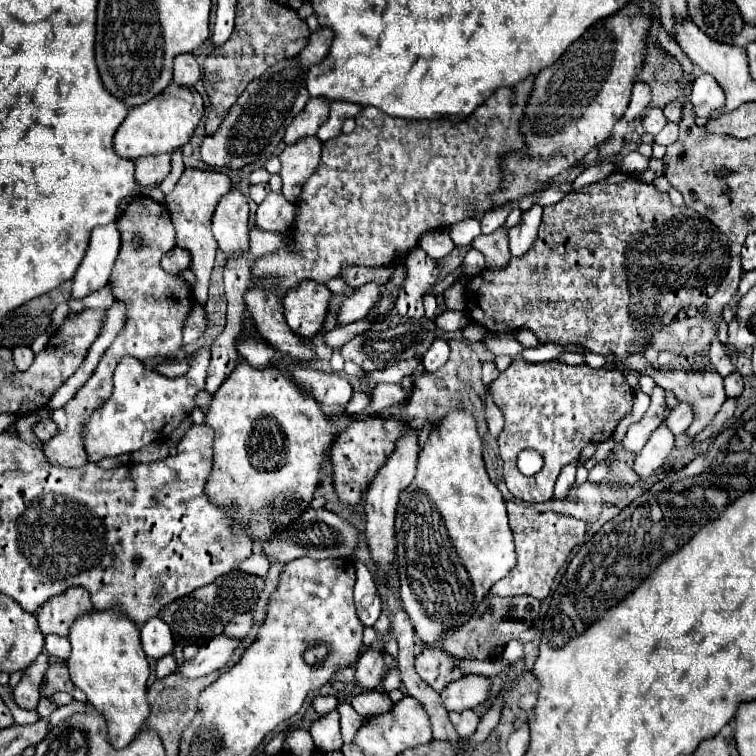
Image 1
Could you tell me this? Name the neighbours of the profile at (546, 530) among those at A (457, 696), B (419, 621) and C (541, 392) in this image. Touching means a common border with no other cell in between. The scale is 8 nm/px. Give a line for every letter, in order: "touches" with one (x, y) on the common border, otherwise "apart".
A: apart
B: touches (514, 549)
C: touches (521, 502)

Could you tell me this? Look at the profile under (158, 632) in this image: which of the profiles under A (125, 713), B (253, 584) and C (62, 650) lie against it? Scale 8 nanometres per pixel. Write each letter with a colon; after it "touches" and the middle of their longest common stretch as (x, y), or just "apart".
A: touches (141, 643)
B: touches (169, 628)
C: apart

